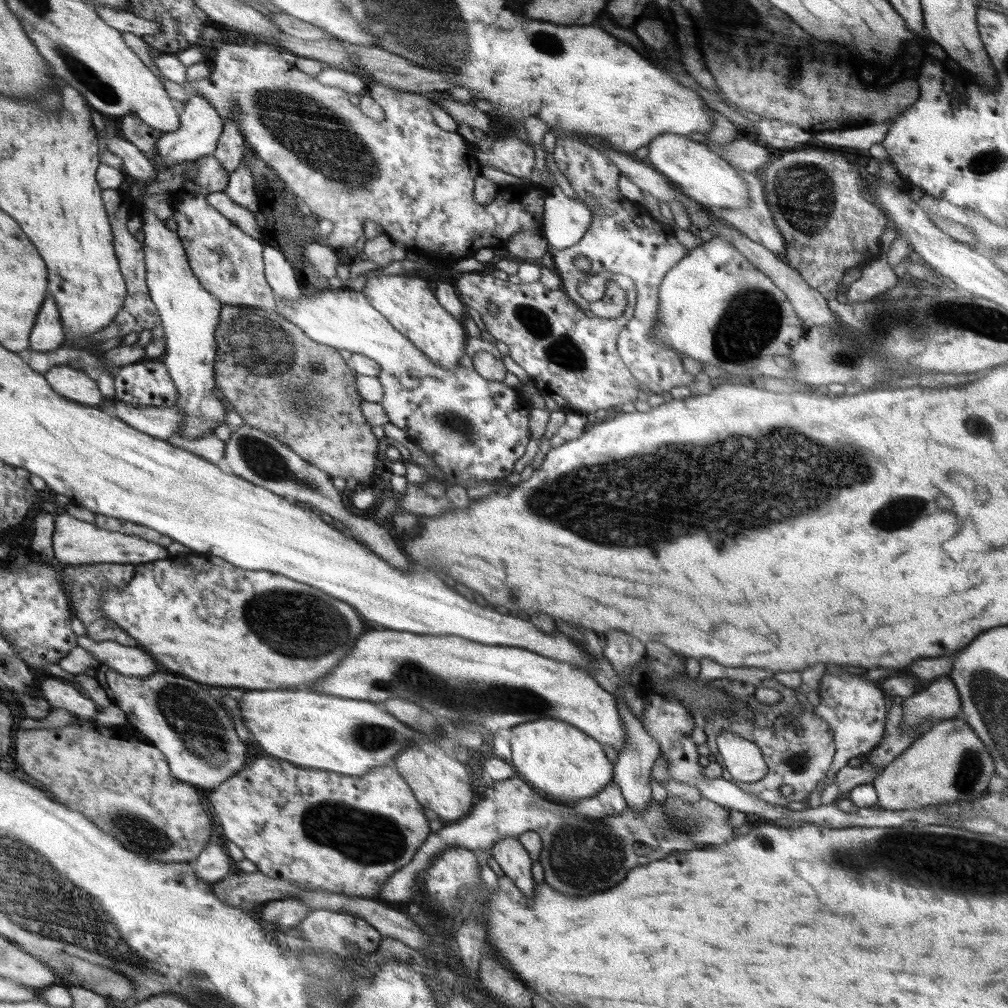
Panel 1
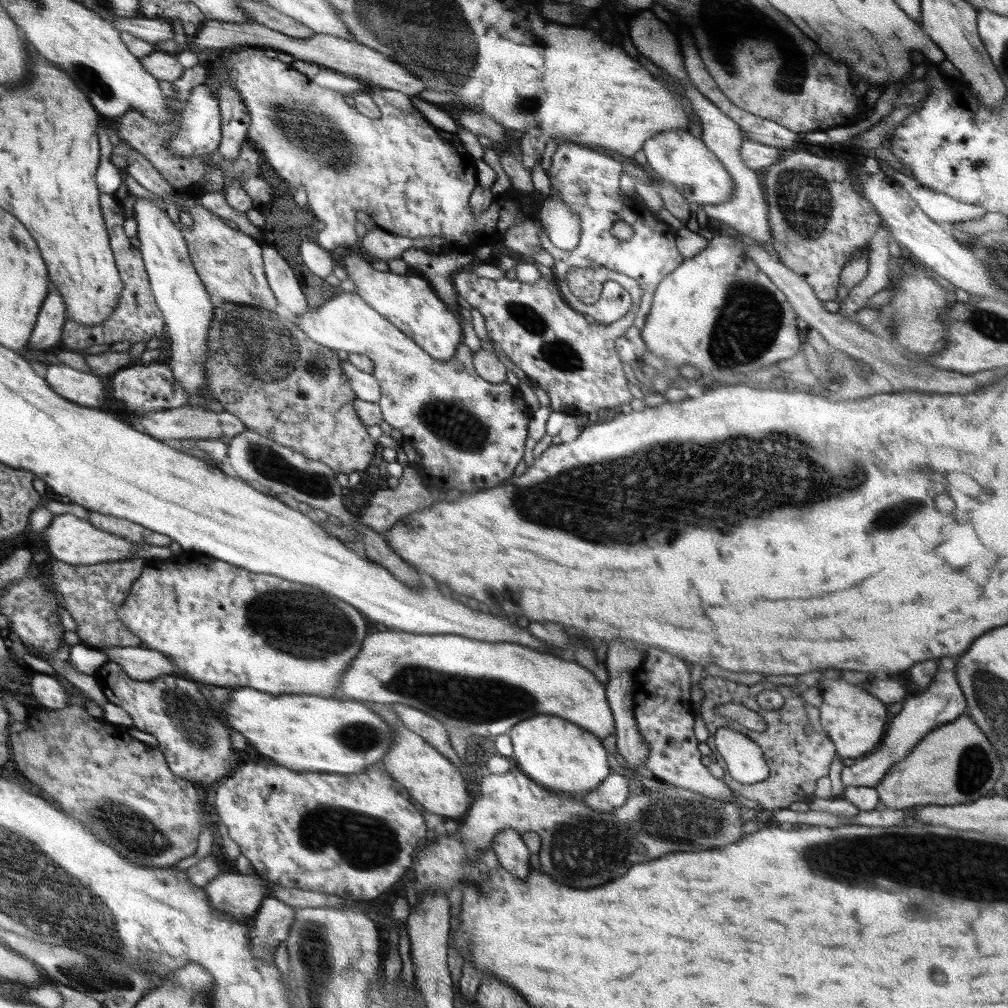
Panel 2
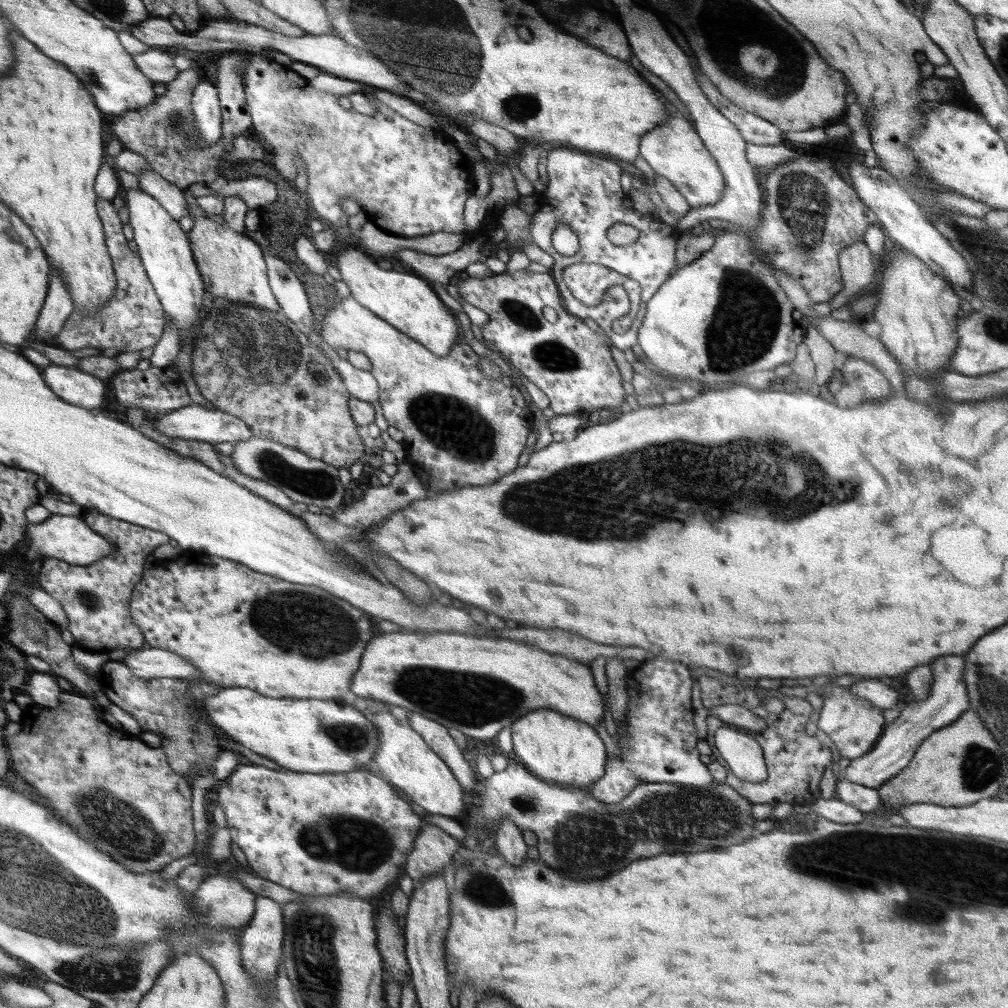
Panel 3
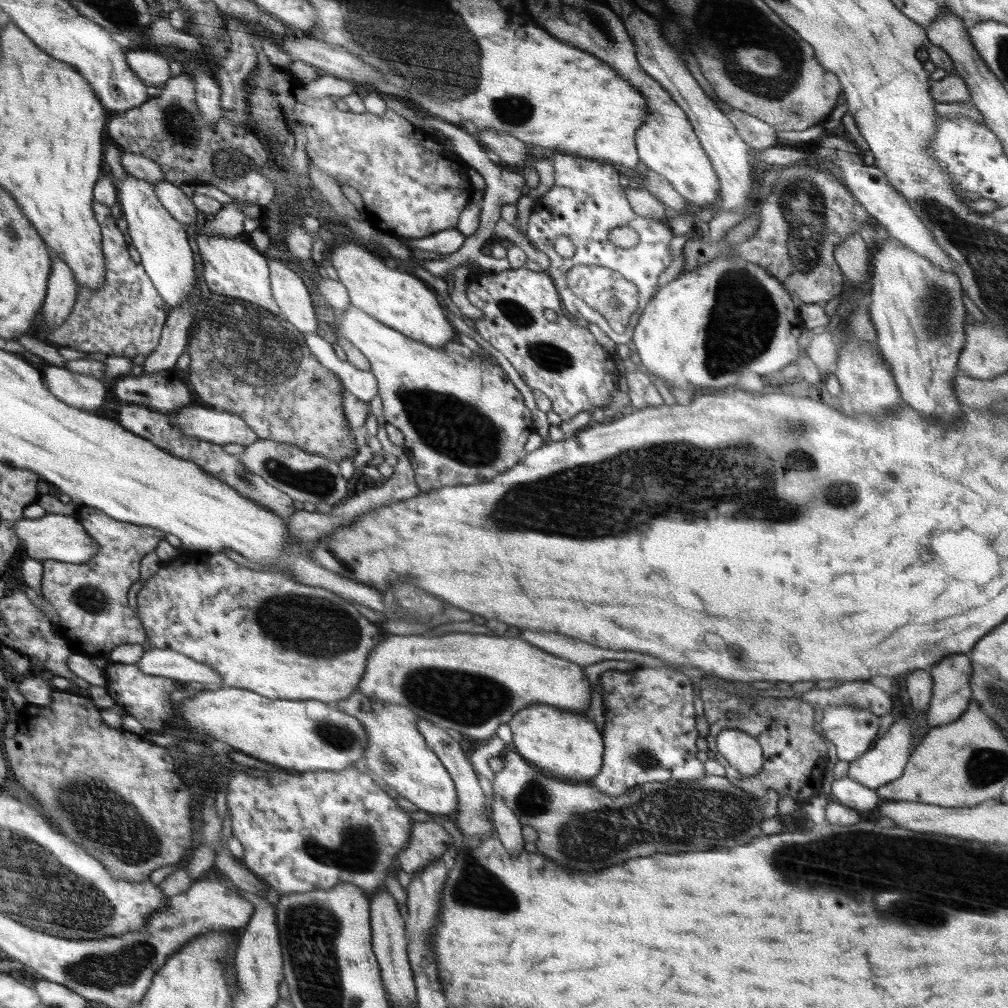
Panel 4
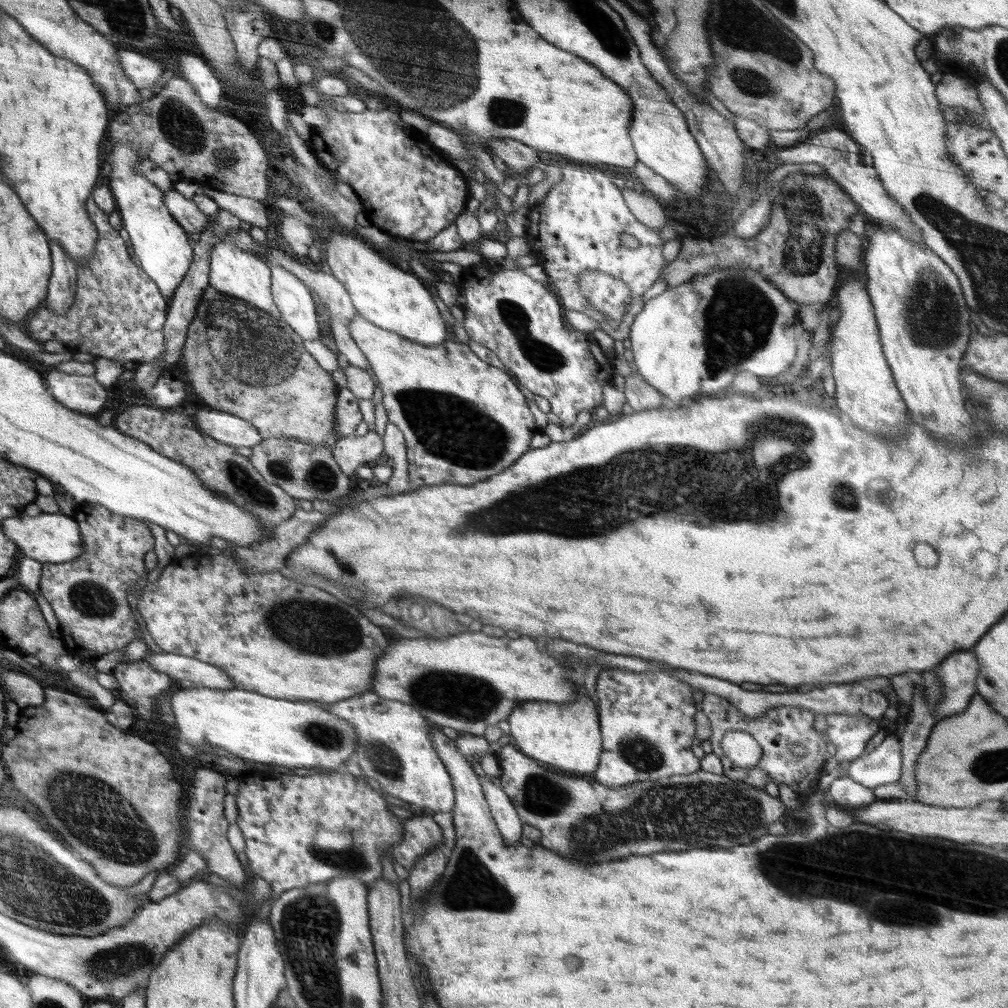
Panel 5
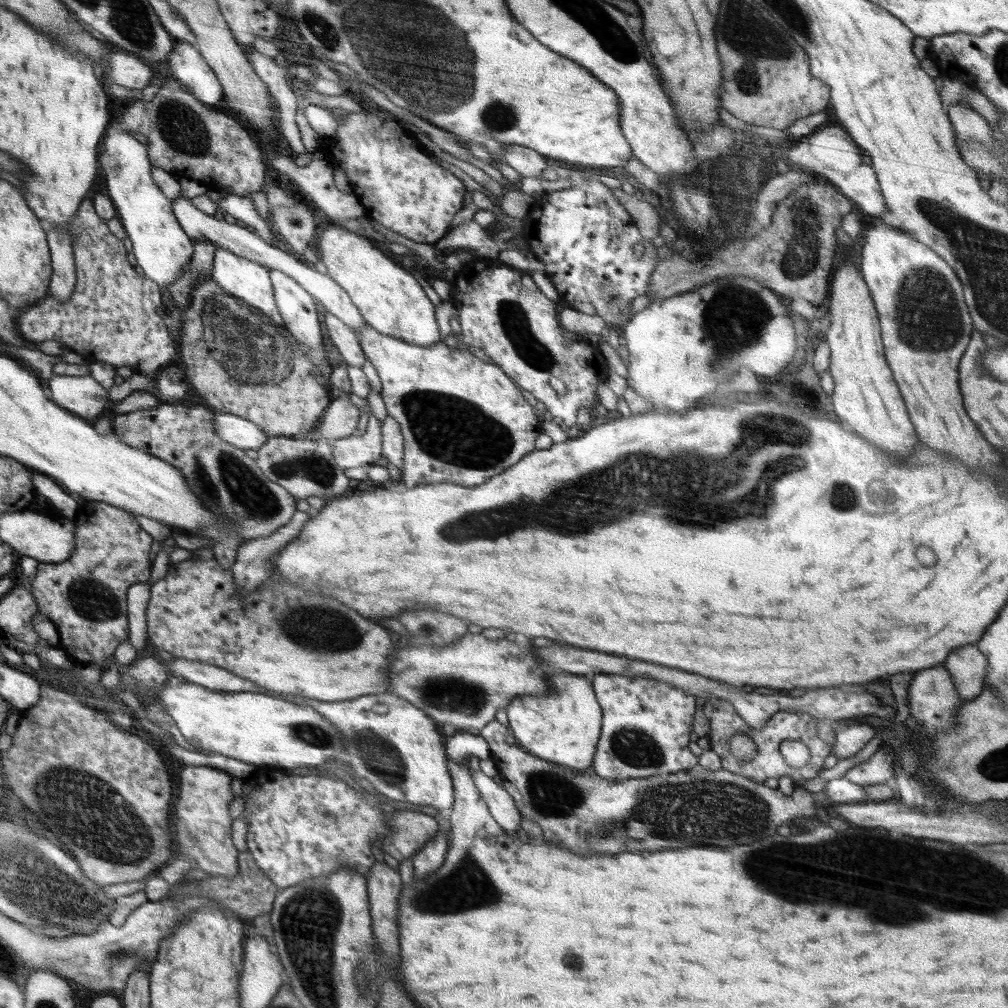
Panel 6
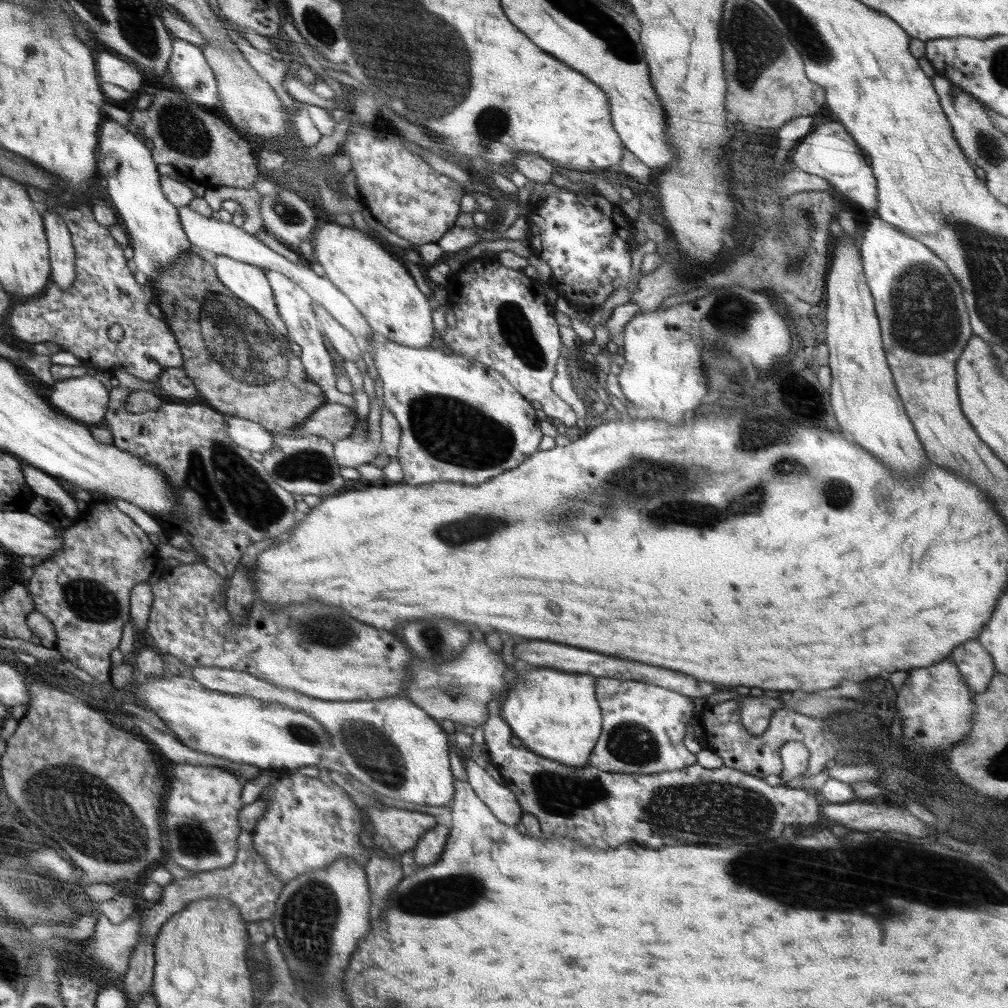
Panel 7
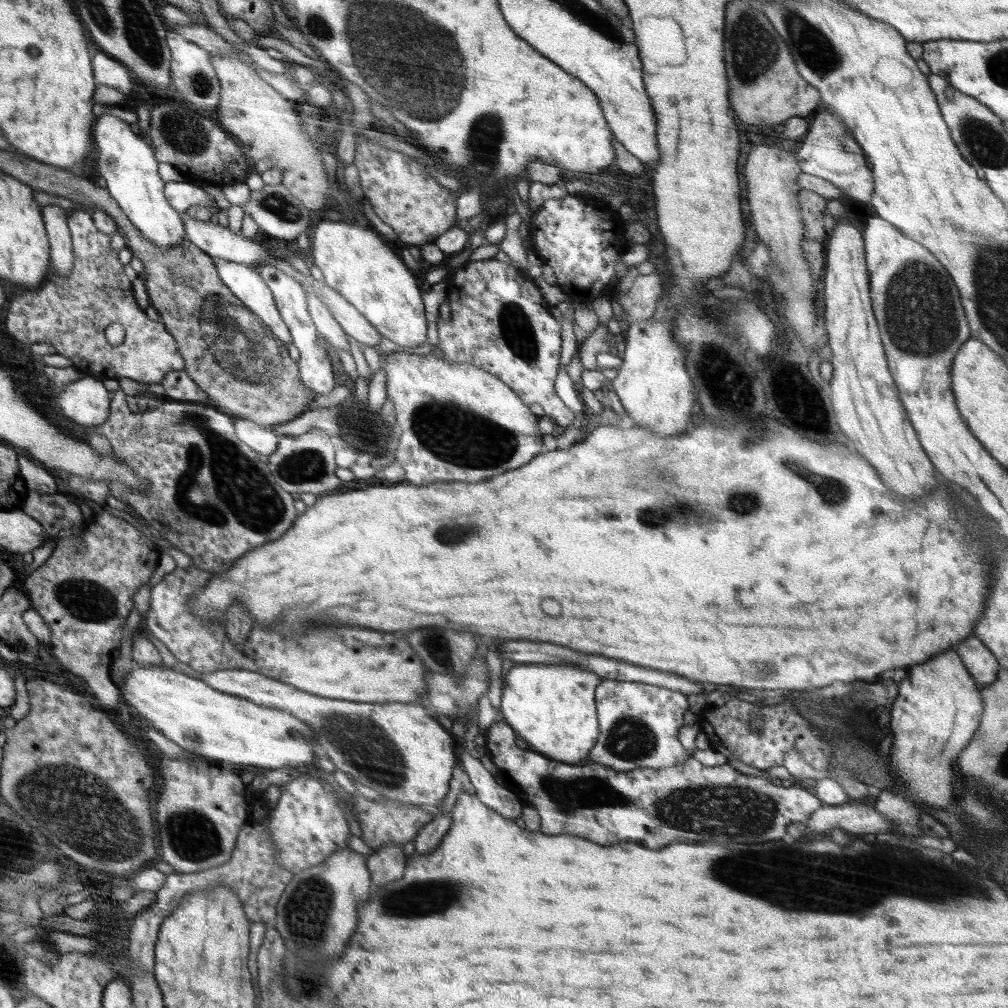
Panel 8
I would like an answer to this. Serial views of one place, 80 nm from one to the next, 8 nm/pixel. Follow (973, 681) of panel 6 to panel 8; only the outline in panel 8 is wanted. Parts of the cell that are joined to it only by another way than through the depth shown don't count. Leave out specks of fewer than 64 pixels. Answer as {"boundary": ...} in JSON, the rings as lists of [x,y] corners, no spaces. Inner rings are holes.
{"boundary":[[[974,633],[963,638],[954,649],[960,655],[964,670],[976,681],[979,689],[996,681],[1000,670],[997,658]]]}

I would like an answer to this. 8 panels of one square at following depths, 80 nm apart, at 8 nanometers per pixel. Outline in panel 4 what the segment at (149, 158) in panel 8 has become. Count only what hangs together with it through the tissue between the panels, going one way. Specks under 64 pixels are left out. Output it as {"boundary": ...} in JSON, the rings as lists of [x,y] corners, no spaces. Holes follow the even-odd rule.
{"boundary":[[[126,175],[122,181],[117,180],[118,201],[122,207],[122,219],[125,229],[132,238],[134,251],[146,268],[156,290],[163,295],[170,310],[183,305],[196,293],[194,288],[194,252],[188,244],[184,226],[166,210],[156,195],[152,183],[144,179]]]}

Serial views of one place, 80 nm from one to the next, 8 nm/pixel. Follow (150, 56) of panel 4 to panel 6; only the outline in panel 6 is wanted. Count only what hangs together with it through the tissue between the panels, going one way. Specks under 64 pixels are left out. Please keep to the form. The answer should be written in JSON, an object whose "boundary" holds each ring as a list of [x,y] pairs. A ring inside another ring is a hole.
{"boundary":[[[116,52],[111,55],[110,77],[120,86],[144,89],[155,75],[158,75],[158,72],[152,64],[140,60],[129,52]]]}

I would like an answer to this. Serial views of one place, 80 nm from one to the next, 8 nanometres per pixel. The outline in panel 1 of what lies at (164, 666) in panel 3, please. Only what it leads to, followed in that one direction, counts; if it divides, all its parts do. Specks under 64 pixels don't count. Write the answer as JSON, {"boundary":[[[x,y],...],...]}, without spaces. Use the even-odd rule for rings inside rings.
{"boundary":[[[86,635],[77,636],[78,646],[94,655],[102,665],[127,676],[144,677],[162,669],[156,659],[140,647],[129,647],[114,641],[94,642]]]}

